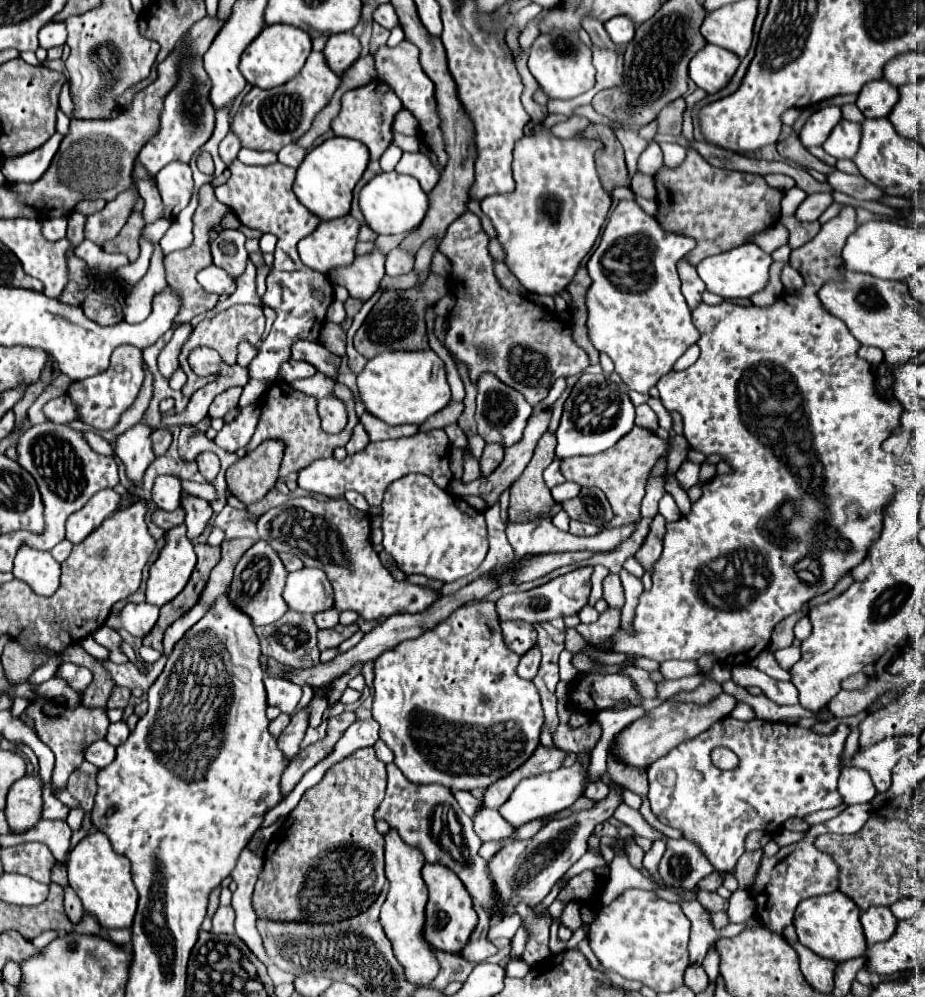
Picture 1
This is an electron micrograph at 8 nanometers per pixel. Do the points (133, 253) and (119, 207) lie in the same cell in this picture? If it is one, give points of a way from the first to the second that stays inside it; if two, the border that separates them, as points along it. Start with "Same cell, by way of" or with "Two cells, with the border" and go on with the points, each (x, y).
Two cells, with the border (102, 246), (119, 234), (119, 231), (127, 223), (129, 215), (134, 210)

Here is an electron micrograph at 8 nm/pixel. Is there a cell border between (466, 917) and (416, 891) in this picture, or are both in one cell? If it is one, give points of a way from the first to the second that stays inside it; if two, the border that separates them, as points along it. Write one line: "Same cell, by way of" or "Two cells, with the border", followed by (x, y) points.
Two cells, with the border (426, 864), (423, 867), (422, 876), (428, 887), (428, 901), (425, 907), (425, 922), (422, 934), (425, 941), (436, 950)

